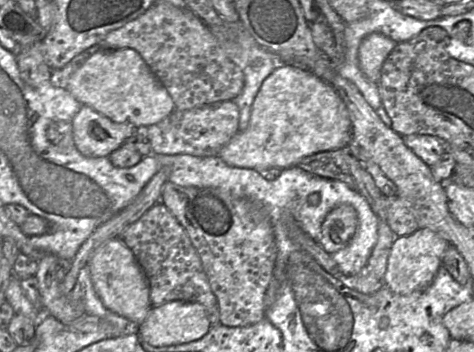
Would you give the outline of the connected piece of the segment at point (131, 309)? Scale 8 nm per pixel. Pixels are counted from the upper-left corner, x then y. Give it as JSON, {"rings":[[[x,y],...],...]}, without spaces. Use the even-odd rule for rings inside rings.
{"rings":[[[119,237],[112,238],[96,249],[87,265],[103,304],[135,325],[141,324],[152,307],[150,285],[132,250]]]}

